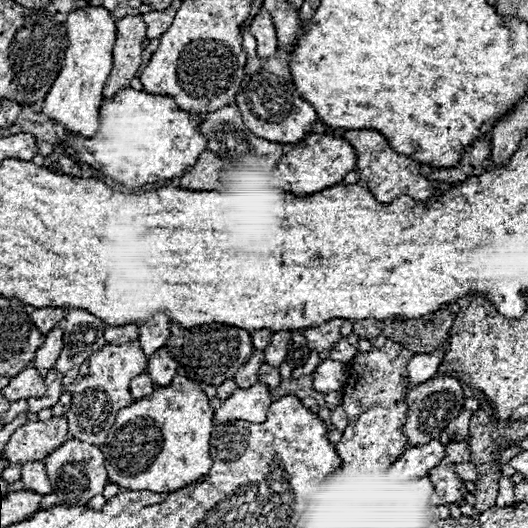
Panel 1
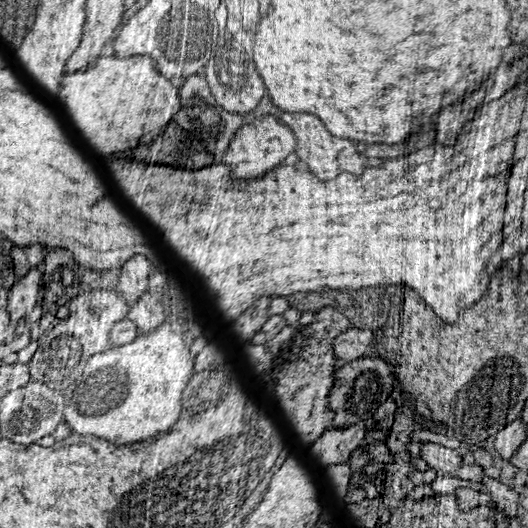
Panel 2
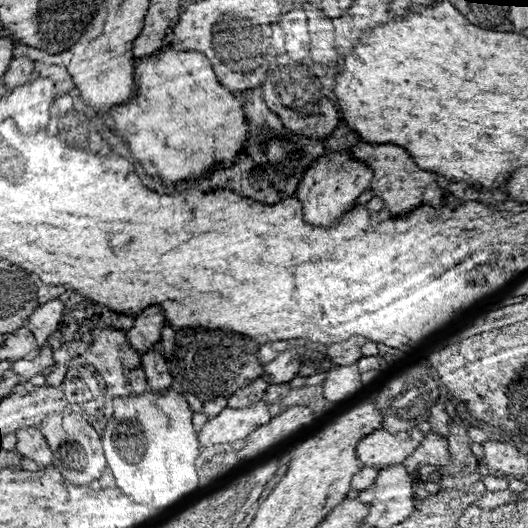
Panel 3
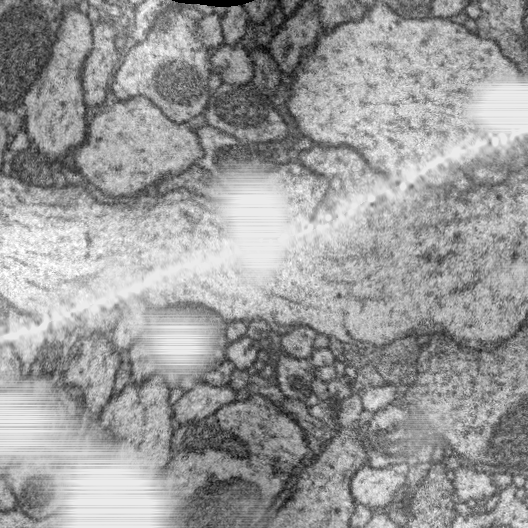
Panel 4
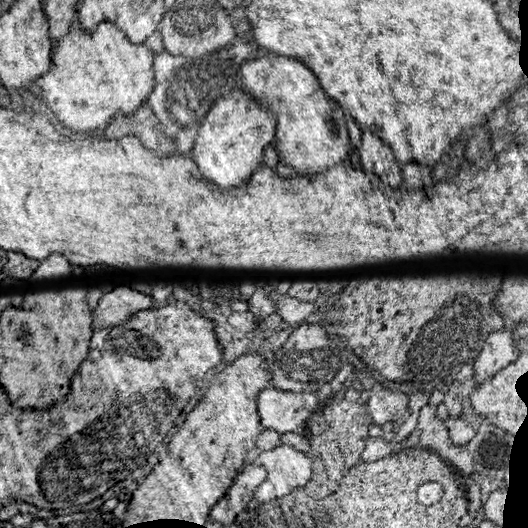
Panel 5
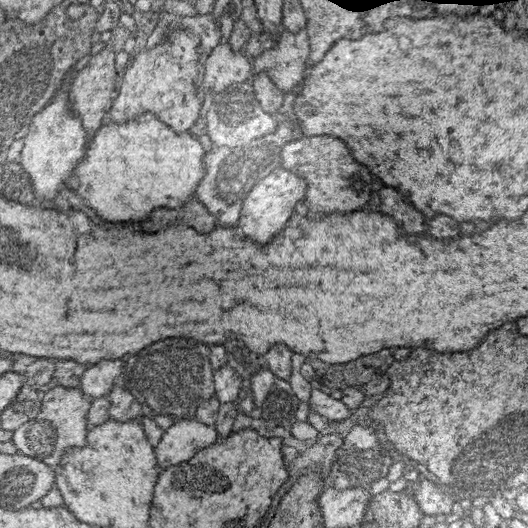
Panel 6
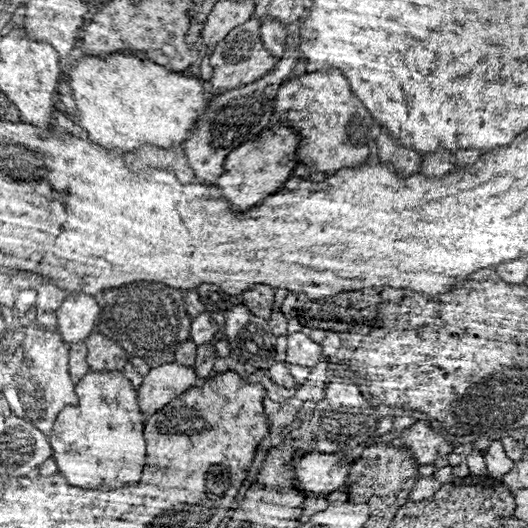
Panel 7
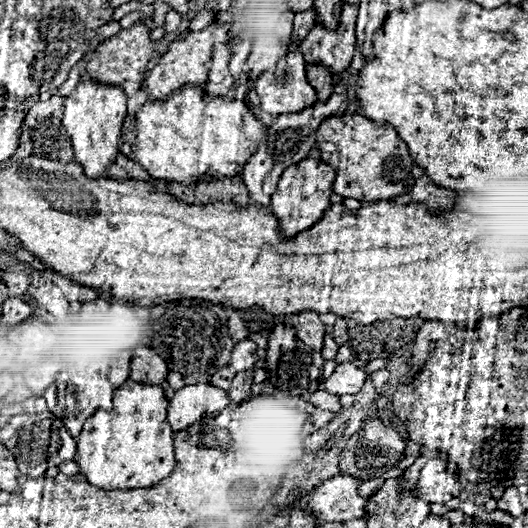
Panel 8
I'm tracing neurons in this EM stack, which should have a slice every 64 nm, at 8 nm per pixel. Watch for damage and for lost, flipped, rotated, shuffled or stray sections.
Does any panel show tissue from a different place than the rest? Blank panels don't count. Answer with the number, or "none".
none

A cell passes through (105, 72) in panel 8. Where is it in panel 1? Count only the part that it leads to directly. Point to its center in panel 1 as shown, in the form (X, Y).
(128, 50)

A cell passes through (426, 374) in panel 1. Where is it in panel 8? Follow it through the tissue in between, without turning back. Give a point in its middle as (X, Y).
(348, 380)

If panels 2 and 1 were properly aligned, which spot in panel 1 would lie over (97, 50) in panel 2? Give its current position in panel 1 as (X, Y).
(127, 85)

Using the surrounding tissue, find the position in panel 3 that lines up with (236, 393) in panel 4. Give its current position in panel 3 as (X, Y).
(266, 412)

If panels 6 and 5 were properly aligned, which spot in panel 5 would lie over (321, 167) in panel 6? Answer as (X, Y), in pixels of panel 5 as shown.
(286, 100)

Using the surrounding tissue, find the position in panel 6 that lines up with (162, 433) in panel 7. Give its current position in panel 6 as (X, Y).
(175, 488)

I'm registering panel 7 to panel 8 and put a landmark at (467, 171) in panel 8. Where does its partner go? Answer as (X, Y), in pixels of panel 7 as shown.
(420, 127)

